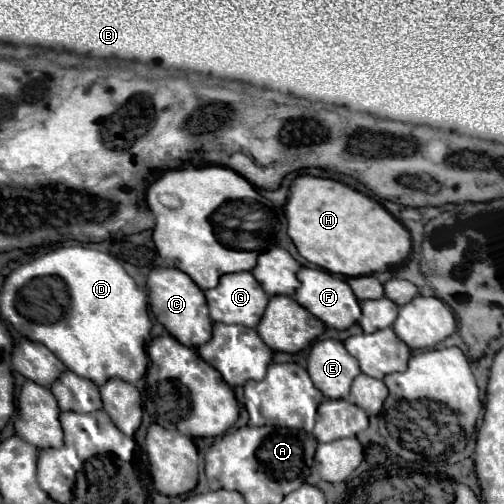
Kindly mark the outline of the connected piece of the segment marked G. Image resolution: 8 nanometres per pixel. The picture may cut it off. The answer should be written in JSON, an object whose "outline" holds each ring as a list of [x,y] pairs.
{"outline":[[[228,273],[214,289],[204,291],[210,317],[216,323],[256,327],[268,305],[268,295],[252,273]]]}

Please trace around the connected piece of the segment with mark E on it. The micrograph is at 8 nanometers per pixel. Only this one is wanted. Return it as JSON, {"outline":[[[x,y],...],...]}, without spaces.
{"outline":[[[336,339],[314,343],[308,357],[308,375],[328,399],[348,397],[354,377],[360,373],[358,361]]]}

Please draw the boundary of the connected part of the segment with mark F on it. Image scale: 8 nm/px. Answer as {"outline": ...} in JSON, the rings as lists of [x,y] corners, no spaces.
{"outline":[[[300,267],[298,279],[300,279],[302,285],[296,291],[294,299],[304,309],[308,309],[314,317],[318,317],[320,321],[324,321],[328,327],[344,331],[344,329],[348,329],[350,325],[354,325],[360,319],[360,303],[354,297],[350,285],[344,279],[334,277],[334,275],[330,275],[330,273],[322,271],[322,269],[312,269],[312,267]]]}

